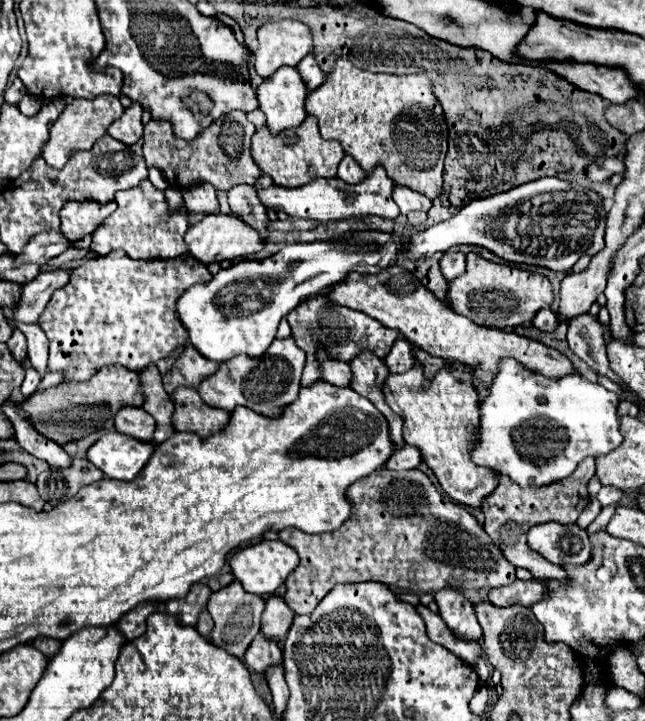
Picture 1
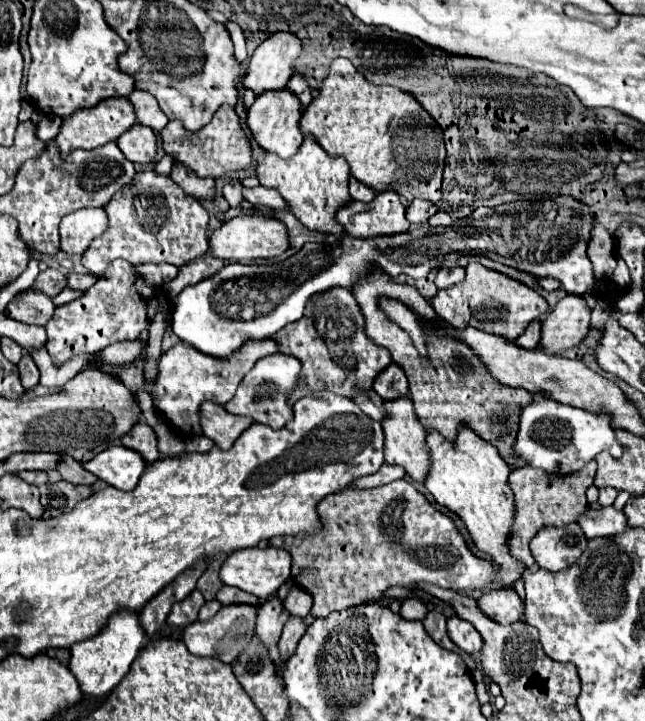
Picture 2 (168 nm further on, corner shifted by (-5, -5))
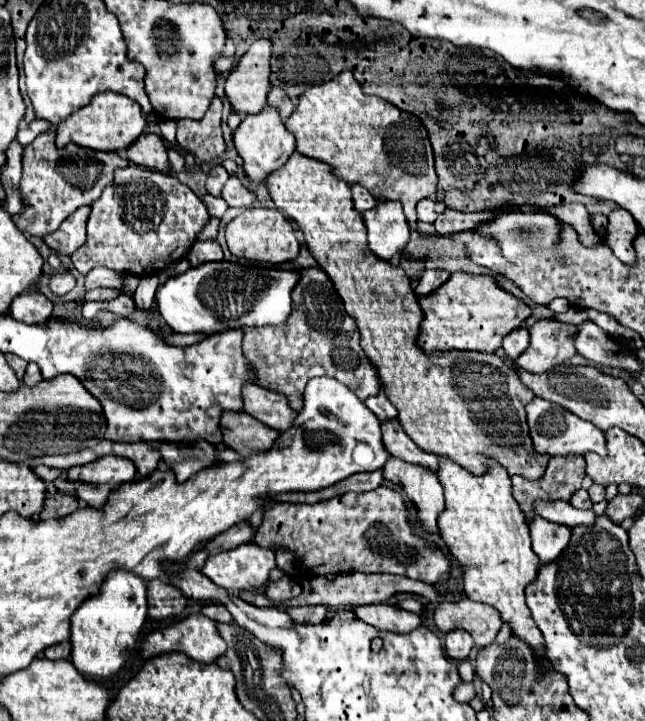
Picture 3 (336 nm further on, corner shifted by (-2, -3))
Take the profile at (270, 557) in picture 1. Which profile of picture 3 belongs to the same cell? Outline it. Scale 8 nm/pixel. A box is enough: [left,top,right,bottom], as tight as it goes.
[201,543,277,593]

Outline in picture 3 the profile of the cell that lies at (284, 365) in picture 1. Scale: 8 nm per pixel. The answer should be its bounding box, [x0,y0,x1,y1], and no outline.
[243,381,297,431]

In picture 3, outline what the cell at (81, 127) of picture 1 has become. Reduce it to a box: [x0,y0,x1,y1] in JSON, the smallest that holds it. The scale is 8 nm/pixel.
[57,93,147,151]

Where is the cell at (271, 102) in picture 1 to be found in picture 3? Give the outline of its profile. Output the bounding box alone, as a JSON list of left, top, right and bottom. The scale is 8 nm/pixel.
[233,105,295,181]

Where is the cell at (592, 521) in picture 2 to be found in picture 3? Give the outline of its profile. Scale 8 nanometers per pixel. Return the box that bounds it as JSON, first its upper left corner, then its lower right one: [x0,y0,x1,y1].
[535,501,597,527]

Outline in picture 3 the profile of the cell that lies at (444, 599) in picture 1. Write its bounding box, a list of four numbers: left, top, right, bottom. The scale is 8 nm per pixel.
[445,629,473,659]

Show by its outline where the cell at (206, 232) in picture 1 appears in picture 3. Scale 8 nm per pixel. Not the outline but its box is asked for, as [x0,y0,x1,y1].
[225,209,299,263]

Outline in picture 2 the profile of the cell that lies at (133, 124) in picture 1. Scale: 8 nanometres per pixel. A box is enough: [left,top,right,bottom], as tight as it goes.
[116,125,158,165]

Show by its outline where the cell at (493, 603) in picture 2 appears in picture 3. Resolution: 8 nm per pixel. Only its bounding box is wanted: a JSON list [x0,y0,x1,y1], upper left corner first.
[435,597,503,647]

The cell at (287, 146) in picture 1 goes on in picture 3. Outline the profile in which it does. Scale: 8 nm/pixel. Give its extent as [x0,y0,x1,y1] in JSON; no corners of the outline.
[265,151,549,479]

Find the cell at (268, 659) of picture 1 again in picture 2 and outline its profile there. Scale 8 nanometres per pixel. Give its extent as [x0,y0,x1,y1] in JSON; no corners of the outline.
[256,597,290,651]

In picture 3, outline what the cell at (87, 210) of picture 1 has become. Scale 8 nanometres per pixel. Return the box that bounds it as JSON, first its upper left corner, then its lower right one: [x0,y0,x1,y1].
[45,207,91,255]

